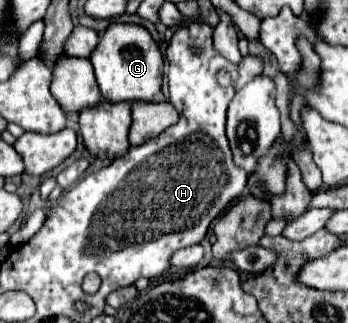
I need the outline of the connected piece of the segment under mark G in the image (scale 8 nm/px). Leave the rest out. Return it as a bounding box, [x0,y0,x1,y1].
[89,22,163,102]

